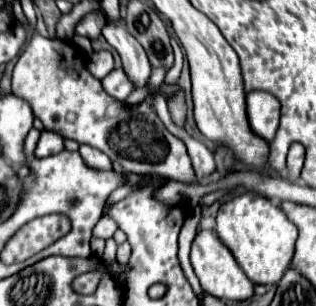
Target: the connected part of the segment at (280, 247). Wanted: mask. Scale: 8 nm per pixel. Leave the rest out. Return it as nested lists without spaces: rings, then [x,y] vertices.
[[[243,193],[233,197],[231,201],[221,203],[217,211],[215,231],[253,283],[263,285],[277,283],[293,259],[297,227],[287,219],[287,215],[279,205],[271,203],[263,195]]]

